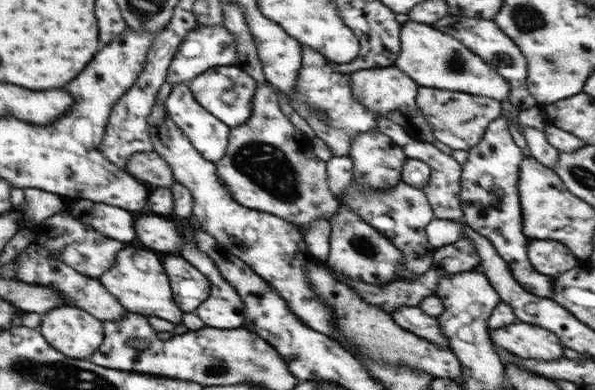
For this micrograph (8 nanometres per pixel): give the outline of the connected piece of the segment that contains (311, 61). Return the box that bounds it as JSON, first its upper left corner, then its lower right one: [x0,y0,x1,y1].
[290,45,378,156]

